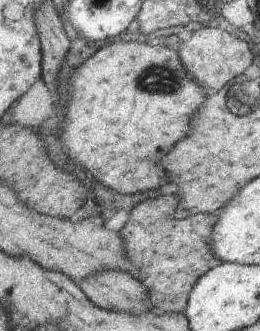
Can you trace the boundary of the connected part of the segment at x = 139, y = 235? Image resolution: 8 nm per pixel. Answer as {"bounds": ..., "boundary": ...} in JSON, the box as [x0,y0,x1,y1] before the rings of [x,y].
{"bounds":[121,195,224,313],"boundary":[[[163,195],[143,201],[131,211],[127,225],[121,231],[125,239],[127,257],[131,259],[130,273],[149,291],[155,310],[162,313],[185,313],[189,295],[199,279],[224,262],[211,251],[211,235],[215,231],[219,213],[177,216],[181,195]]]}

